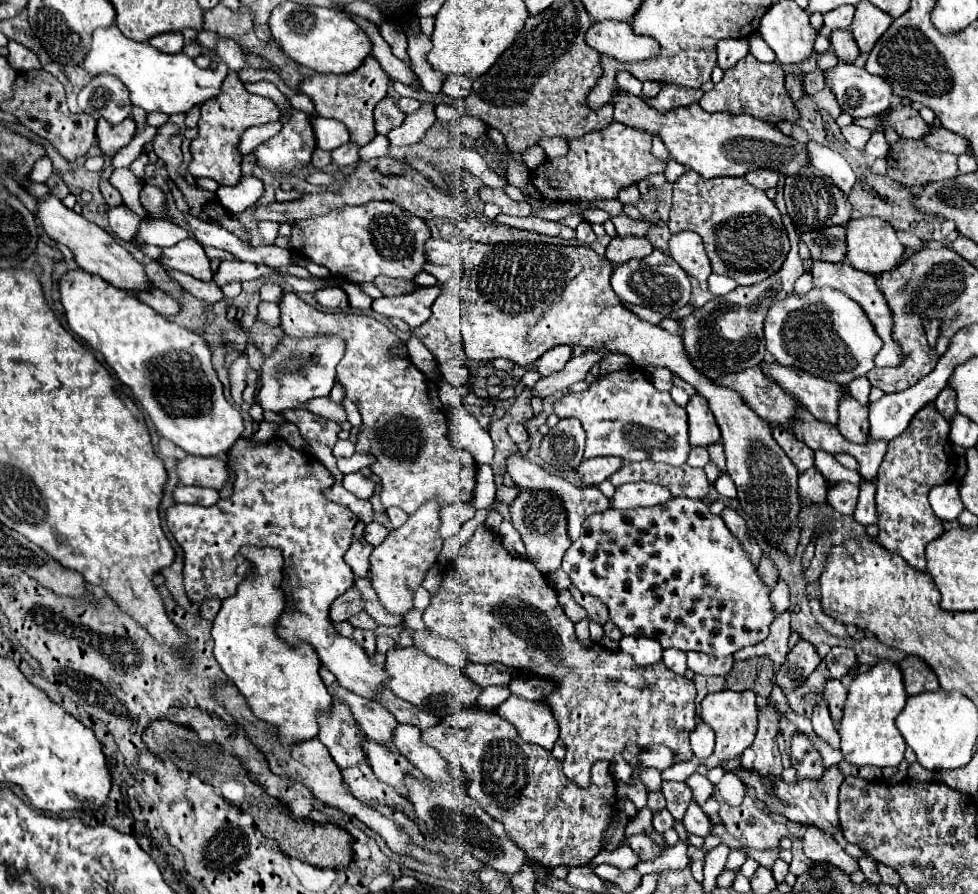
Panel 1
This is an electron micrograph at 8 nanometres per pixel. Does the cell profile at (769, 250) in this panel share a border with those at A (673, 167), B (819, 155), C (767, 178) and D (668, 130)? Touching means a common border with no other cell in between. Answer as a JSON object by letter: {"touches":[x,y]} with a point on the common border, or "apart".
{"A":{"touches":[680,176]},"B":"apart","C":{"touches":[753,185]},"D":{"touches":[716,176]}}

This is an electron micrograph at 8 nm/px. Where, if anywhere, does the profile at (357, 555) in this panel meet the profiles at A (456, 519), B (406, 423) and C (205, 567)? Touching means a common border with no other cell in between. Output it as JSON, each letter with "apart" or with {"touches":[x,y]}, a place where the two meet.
{"A":"apart","B":"apart","C":{"touches":[345,561]}}

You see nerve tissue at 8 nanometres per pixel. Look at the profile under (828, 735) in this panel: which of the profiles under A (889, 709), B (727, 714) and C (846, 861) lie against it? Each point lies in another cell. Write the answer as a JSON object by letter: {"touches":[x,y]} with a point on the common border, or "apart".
{"A":{"touches":[838,734]},"B":"apart","C":"apart"}

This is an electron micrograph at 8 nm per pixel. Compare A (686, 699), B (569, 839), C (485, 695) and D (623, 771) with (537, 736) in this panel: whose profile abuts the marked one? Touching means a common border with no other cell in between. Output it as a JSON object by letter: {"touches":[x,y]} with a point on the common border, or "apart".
{"A":{"touches":[552,715]},"B":{"touches":[519,735]},"C":{"touches":[503,701]},"D":"apart"}

